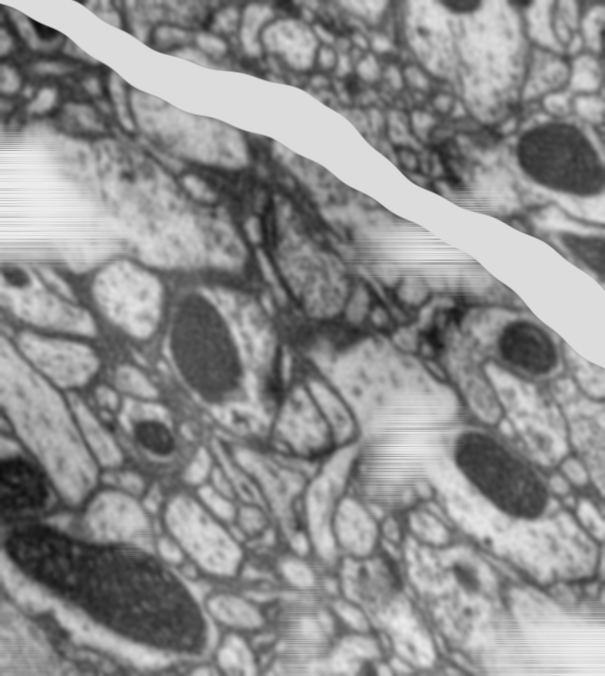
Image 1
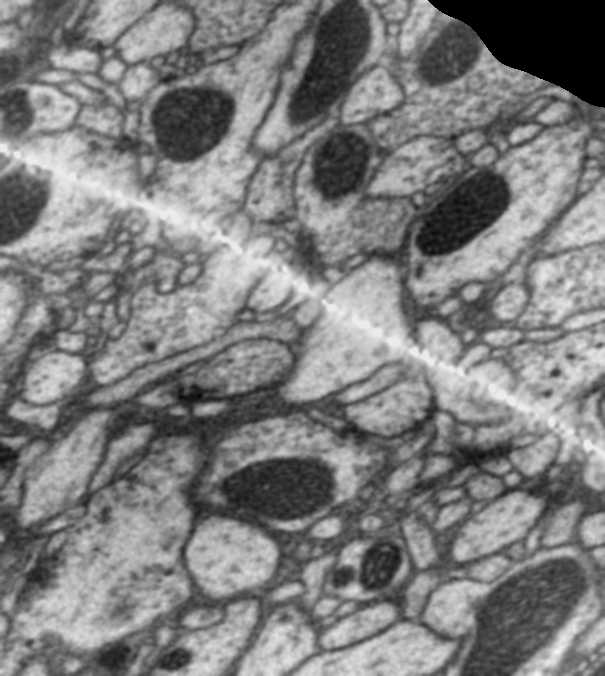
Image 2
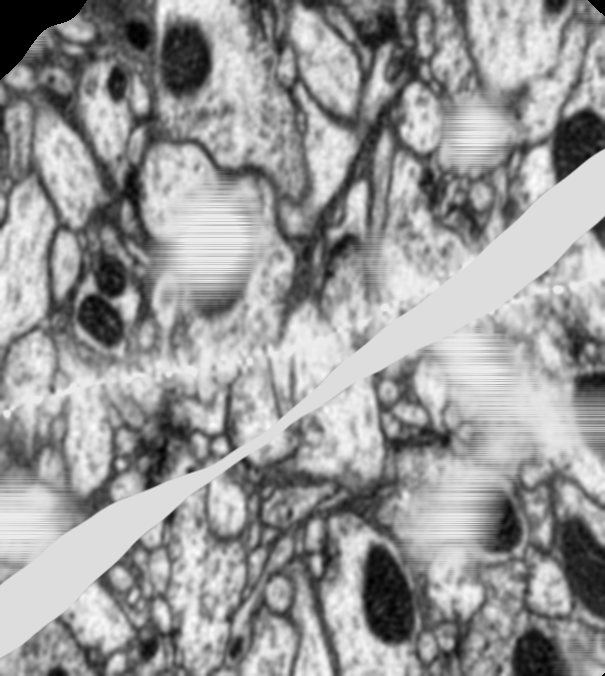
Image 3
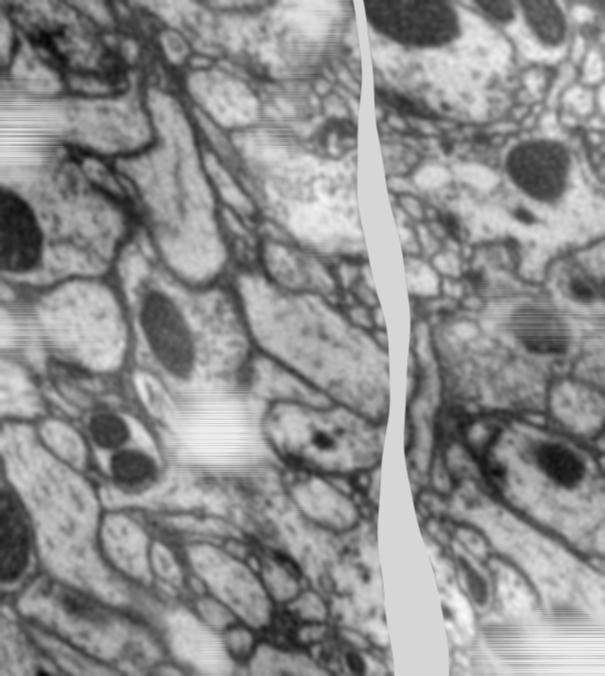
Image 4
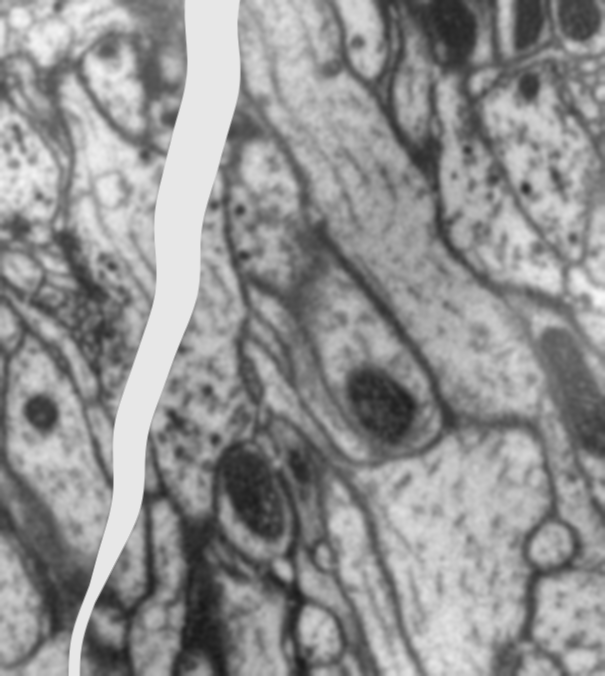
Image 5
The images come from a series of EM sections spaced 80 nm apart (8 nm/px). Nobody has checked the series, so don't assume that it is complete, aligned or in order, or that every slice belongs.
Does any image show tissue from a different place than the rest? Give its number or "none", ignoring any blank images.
5

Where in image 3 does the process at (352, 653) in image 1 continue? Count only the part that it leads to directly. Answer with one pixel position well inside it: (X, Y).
(87, 607)

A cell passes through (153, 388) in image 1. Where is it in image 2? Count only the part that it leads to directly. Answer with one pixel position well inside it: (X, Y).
(314, 574)

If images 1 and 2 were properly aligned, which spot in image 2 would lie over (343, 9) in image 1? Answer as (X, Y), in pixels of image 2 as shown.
(34, 315)

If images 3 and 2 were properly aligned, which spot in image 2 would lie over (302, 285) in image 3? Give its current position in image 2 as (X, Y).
(246, 413)

